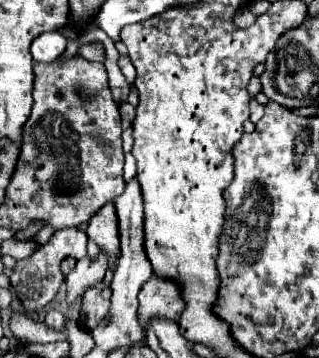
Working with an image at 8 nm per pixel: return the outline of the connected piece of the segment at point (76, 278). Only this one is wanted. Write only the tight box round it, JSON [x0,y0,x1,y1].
[66,253,108,305]

